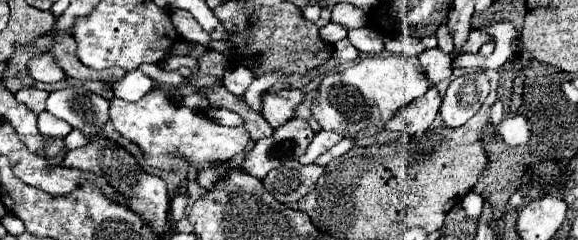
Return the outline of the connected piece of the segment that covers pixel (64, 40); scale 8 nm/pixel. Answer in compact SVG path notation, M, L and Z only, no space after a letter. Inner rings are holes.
M55 34L55 42L51 44L51 50L47 50L55 58L55 62L61 66L61 70L75 80L115 80L119 82L125 72L121 68L107 68L107 70L93 70L83 66L75 58L75 40L71 34Z

